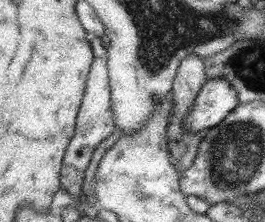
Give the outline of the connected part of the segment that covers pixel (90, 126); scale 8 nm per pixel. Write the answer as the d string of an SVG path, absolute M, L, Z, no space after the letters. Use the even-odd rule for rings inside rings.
M99 37L89 39L92 50L92 62L85 81L84 93L81 99L81 106L75 118L75 130L68 142L63 158L61 160L61 186L69 196L77 199L81 191L83 182L83 172L89 164L91 154L101 140L105 140L114 131L113 112L111 112L111 90L109 88L109 78L106 70L106 48Z

